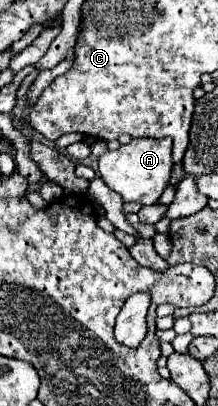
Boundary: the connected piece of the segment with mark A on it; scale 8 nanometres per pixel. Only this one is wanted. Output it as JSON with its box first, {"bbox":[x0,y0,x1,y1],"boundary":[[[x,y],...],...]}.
{"bbox":[98,138,172,204],"boundary":[[[132,138],[128,144],[120,146],[114,152],[106,152],[98,158],[98,170],[106,186],[116,190],[124,202],[140,202],[140,204],[156,204],[162,190],[168,186],[170,170],[172,170],[172,140],[170,138]]]}

